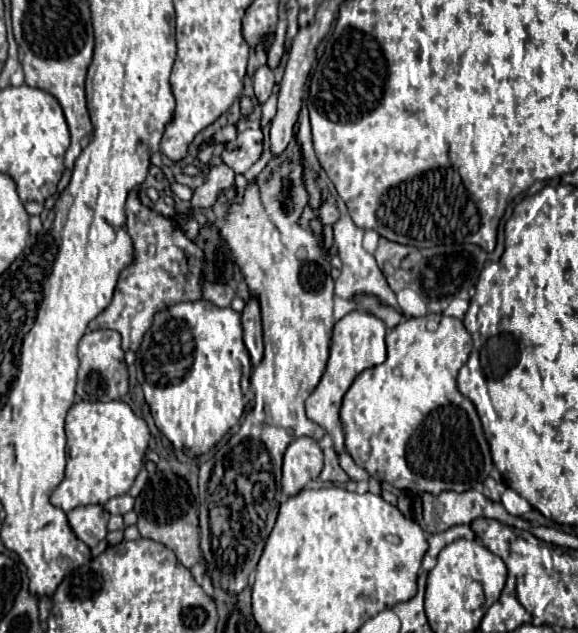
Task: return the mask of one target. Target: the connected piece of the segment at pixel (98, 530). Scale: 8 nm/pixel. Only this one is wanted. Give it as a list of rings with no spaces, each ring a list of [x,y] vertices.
[[[83,505],[67,513],[73,533],[89,547],[95,547],[107,535],[109,513],[101,505]]]

